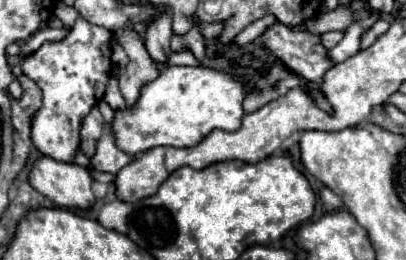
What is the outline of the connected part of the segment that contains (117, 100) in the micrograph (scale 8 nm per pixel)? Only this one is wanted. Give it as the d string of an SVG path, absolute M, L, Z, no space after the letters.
M115 76L109 78L109 84L107 84L107 90L105 90L103 100L105 100L113 110L125 108L125 100L123 100L123 96L121 96L121 92L119 92L119 82L117 82Z

